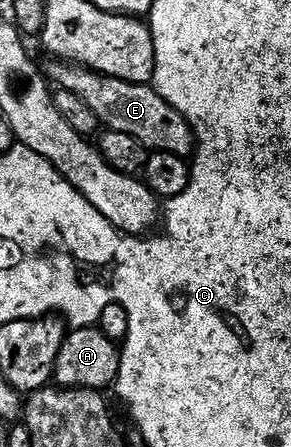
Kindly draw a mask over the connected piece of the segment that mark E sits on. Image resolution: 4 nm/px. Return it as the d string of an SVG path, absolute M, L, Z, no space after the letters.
M58 58L50 62L52 64L45 68L48 81L69 90L69 94L77 94L77 98L81 98L85 106L97 114L104 129L137 138L137 142L151 154L164 152L187 158L194 153L197 145L191 123L180 112L173 110L173 106L169 106L169 102L165 102L165 98L161 98L161 94L157 94L151 84L134 84L121 78L102 76L100 72L92 72L90 68Z

